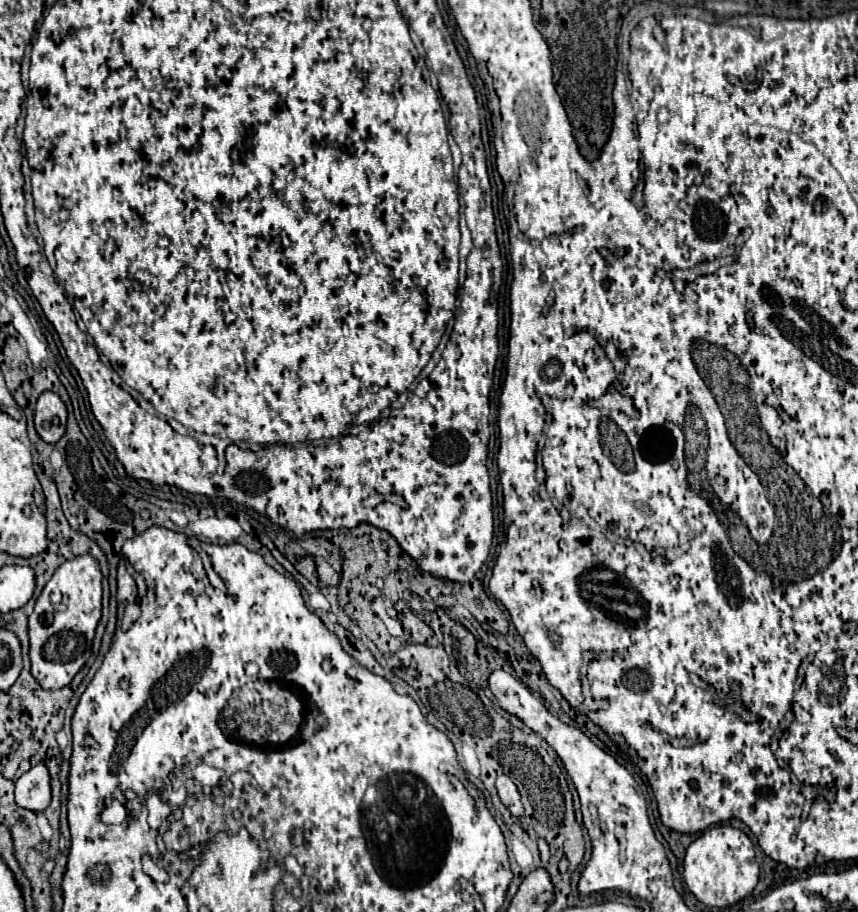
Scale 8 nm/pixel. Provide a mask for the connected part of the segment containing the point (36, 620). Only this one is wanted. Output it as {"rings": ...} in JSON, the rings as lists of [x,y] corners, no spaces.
{"rings":[[[86,554],[66,560],[46,582],[28,618],[32,676],[42,688],[64,688],[84,666],[102,610],[102,574],[96,560]]]}

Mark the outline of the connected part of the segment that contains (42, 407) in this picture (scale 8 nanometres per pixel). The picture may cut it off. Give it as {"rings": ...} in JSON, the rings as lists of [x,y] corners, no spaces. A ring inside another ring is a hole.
{"rings":[[[44,392],[36,404],[36,432],[46,444],[56,444],[66,430],[66,404],[54,392]]]}

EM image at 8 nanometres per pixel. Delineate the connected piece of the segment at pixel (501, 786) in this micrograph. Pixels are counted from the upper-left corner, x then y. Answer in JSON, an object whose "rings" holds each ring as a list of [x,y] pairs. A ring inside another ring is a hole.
{"rings":[[[498,776],[498,780],[496,780],[496,790],[498,790],[498,796],[500,796],[502,804],[504,804],[514,816],[522,816],[524,808],[522,808],[522,802],[520,802],[520,792],[518,792],[516,784],[514,784],[508,776]]]}

